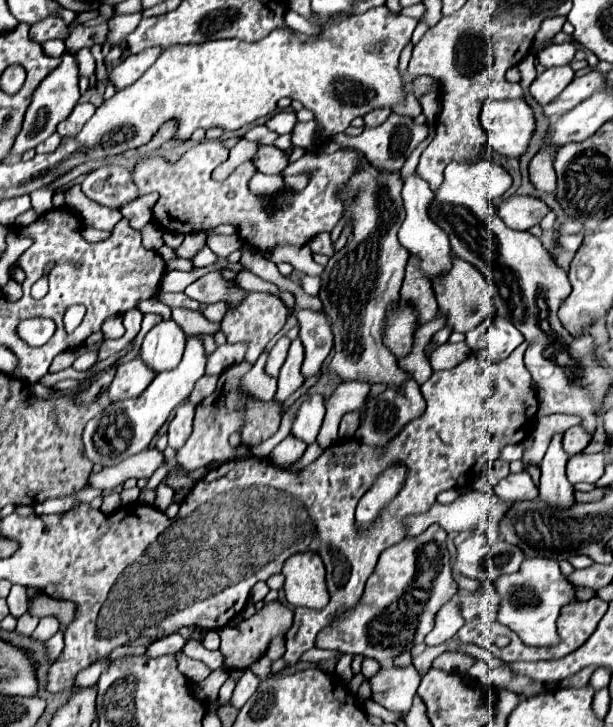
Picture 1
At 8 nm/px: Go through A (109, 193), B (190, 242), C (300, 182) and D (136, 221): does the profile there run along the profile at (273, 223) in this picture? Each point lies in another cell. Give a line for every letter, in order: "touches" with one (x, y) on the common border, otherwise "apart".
A: touches (136, 185)
B: touches (194, 231)
C: touches (297, 174)
D: touches (156, 200)

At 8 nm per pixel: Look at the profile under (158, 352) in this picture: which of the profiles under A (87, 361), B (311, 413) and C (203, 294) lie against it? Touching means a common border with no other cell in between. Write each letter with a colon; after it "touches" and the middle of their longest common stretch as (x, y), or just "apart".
A: apart
B: apart
C: apart

